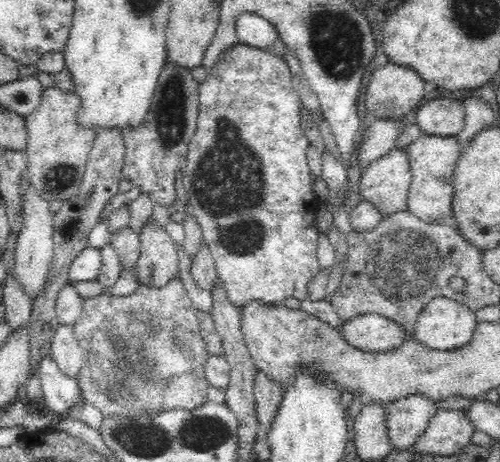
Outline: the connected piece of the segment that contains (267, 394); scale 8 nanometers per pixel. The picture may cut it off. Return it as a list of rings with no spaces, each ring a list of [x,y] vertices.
[[[257,371],[255,374],[253,385],[258,422],[270,429],[277,408],[279,408],[283,390],[279,384],[261,371]]]

